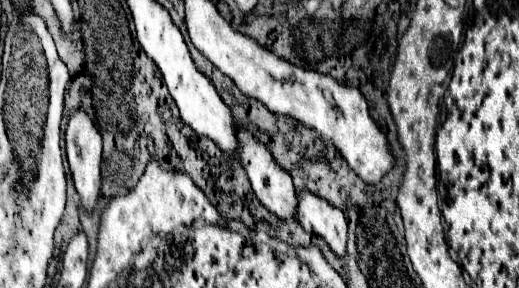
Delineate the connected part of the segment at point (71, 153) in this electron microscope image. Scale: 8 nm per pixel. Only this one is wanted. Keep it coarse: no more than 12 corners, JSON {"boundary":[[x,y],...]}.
{"boundary":[[84,110],[68,116],[66,158],[80,202],[96,206],[102,138]]}

